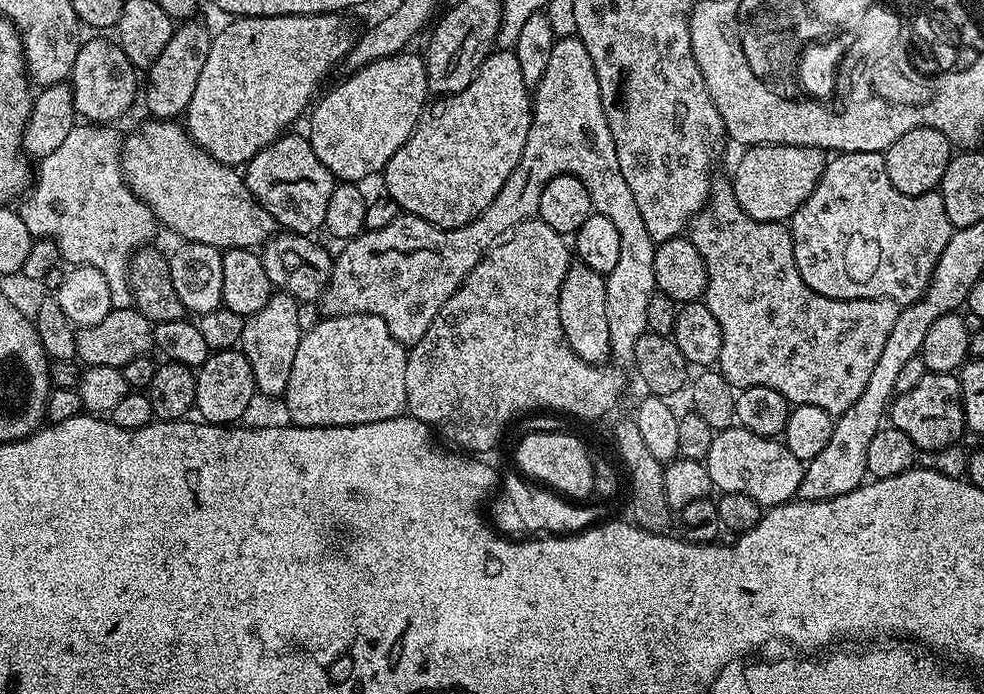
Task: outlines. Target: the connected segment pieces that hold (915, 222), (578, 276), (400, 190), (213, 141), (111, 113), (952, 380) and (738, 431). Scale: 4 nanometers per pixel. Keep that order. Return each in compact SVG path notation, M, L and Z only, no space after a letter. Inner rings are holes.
M841 152L829 159L818 186L814 186L814 194L810 194L810 198L806 198L804 205L792 215L790 231L794 242L794 262L798 266L798 274L802 274L802 282L810 286L810 290L831 300L893 300L894 303L903 306L913 304L924 295L930 278L934 274L934 266L938 258L942 258L942 250L946 250L946 242L950 242L954 229L946 214L946 206L942 202L939 191L911 196L902 194L902 190L898 190L898 186L890 182L890 174L886 174L883 152Z
M576 262L569 267L560 287L558 318L562 322L562 334L566 334L570 350L574 350L574 354L578 354L578 358L582 358L588 364L603 365L607 361L604 359L612 356L607 285L605 273L590 270L590 266Z
M494 50L482 62L474 82L453 96L441 96L425 104L424 113L410 138L386 162L382 179L383 191L400 207L401 213L417 216L439 228L461 228L498 198L498 190L506 186L506 178L518 166L526 146L526 134L532 125L530 85L518 66L515 51Z
M321 14L229 19L229 24L211 37L209 54L186 109L186 127L193 142L218 162L244 166L254 158L254 154L285 135L291 129L288 127L303 114L304 107L306 112L313 103L324 75L348 56L354 43L354 31L344 18L340 14Z
M85 39L78 50L78 58L74 58L74 66L70 77L77 117L93 124L111 125L116 122L119 116L124 116L131 110L132 103L136 100L136 76L138 76L138 69L132 65L130 58L126 58L126 54L121 50L115 39Z
M927 372L914 386L914 390L901 392L893 399L890 405L891 427L902 430L910 442L914 442L921 453L940 452L943 448L948 448L960 435L965 435L966 425L964 423L964 407L960 401L960 377L950 372Z
M739 426L719 429L713 435L706 463L713 489L721 493L746 494L746 498L754 498L754 502L762 506L789 503L804 481L805 461L794 458L784 443Z

